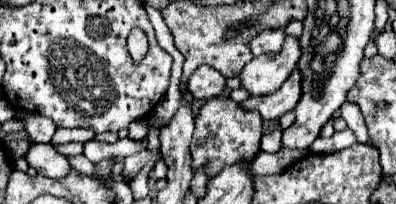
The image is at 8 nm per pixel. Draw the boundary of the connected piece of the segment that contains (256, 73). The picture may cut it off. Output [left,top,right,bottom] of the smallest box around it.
[240,36,300,96]

